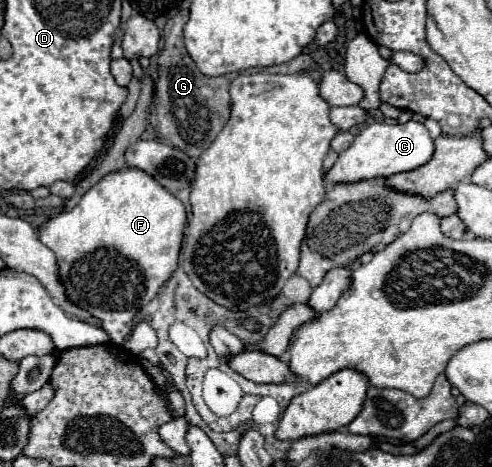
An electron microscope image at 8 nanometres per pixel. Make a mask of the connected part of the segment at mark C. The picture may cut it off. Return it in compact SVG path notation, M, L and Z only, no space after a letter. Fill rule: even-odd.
M407 121L405 125L373 123L359 131L349 149L339 153L335 165L325 173L325 179L337 185L337 183L357 183L365 179L389 177L425 165L431 159L431 155L433 155L433 141L429 137L429 131L421 123L415 121Z

